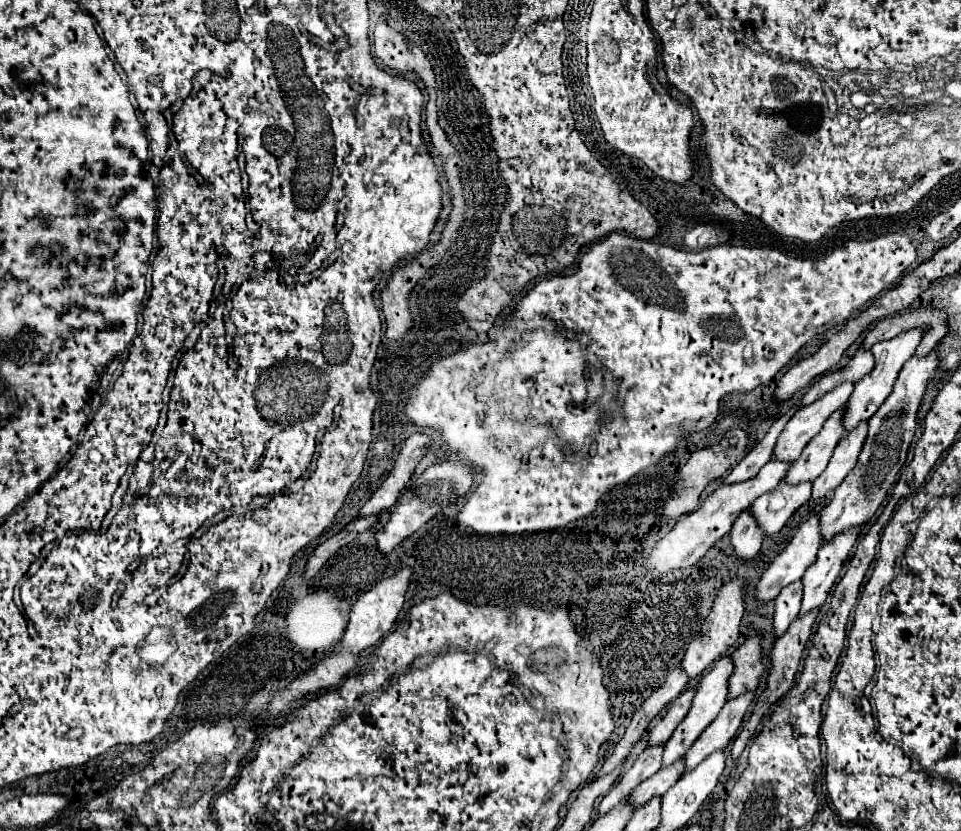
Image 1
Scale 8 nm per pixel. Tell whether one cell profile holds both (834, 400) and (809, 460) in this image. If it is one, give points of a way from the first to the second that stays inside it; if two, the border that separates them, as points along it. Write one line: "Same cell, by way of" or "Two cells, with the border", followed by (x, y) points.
Two cells, with the border (789, 464), (794, 463), (800, 457), (806, 445), (814, 438), (814, 435), (817, 435), (822, 430), (826, 419), (834, 411), (839, 411), (842, 408)

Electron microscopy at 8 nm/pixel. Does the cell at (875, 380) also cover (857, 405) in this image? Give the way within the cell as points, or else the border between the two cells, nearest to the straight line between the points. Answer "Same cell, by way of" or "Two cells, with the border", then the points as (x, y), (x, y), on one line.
Same cell, by way of (867, 394)

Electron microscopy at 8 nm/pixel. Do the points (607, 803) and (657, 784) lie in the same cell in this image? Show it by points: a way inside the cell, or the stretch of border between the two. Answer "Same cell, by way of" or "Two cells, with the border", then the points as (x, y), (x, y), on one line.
Two cells, with the border (627, 800), (630, 793), (642, 781), (652, 777), (661, 768)

